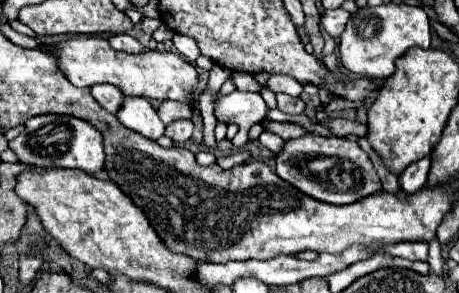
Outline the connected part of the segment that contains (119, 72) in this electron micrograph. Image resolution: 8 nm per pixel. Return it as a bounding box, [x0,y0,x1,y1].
[45,36,197,102]

